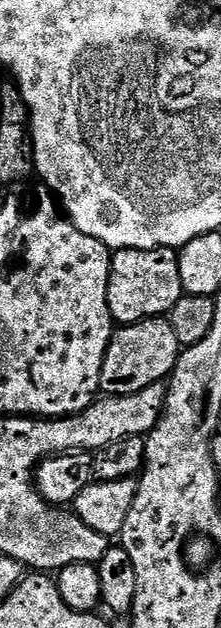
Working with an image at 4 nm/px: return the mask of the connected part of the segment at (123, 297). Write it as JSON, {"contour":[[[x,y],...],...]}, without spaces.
{"contour":[[[172,248],[125,249],[111,257],[109,273],[109,309],[116,324],[139,323],[143,319],[166,316],[184,295],[179,256]]]}

